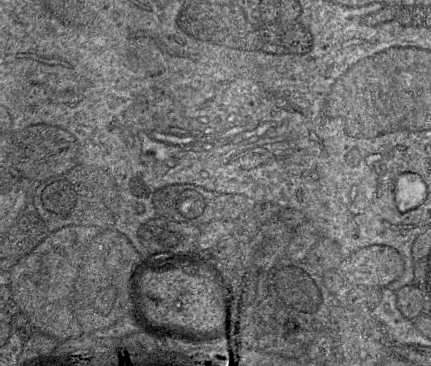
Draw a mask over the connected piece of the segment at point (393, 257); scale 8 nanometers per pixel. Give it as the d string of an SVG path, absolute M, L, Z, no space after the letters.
M371 245L344 258L338 268L349 286L387 287L404 272L399 252L386 245Z

